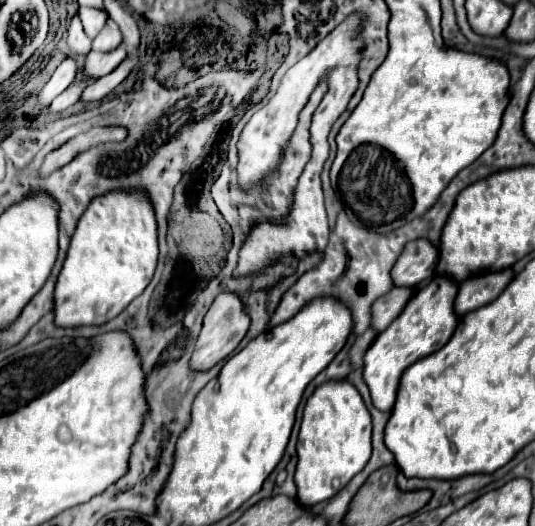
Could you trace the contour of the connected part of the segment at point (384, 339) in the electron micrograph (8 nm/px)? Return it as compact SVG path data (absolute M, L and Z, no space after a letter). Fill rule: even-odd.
M435 277L431 283L427 283L423 289L417 291L417 295L411 297L411 301L405 305L403 313L375 339L373 347L365 353L365 383L371 391L371 399L377 409L389 411L393 409L399 379L403 371L413 365L415 361L431 355L433 351L441 349L453 335L459 319L455 315L453 303L457 297L459 285L451 281L451 277Z

